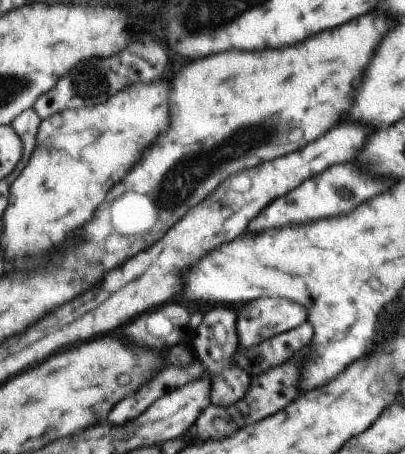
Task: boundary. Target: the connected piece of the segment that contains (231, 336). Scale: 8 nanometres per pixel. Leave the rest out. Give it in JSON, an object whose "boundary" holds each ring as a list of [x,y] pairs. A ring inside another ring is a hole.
{"boundary":[[[217,306],[207,316],[203,316],[202,323],[195,332],[193,341],[195,346],[192,346],[191,352],[198,356],[211,374],[211,397],[212,402],[216,405],[229,406],[240,401],[247,394],[252,381],[250,374],[243,367],[240,367],[234,359],[240,346],[237,321],[238,312],[231,310],[231,308],[225,308],[225,306]]]}

